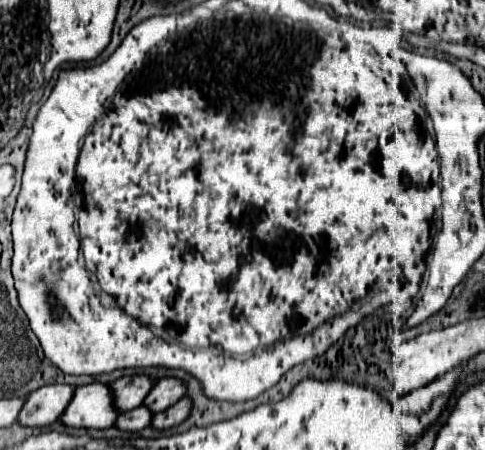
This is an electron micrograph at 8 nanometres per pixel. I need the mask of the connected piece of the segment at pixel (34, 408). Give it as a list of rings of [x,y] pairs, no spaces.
[[[44,385],[26,397],[16,421],[24,427],[48,427],[62,415],[72,395],[72,385]]]

